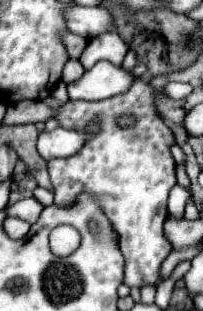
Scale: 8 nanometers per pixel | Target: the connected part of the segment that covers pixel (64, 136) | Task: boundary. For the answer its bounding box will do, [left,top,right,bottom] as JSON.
[37,125,97,159]

